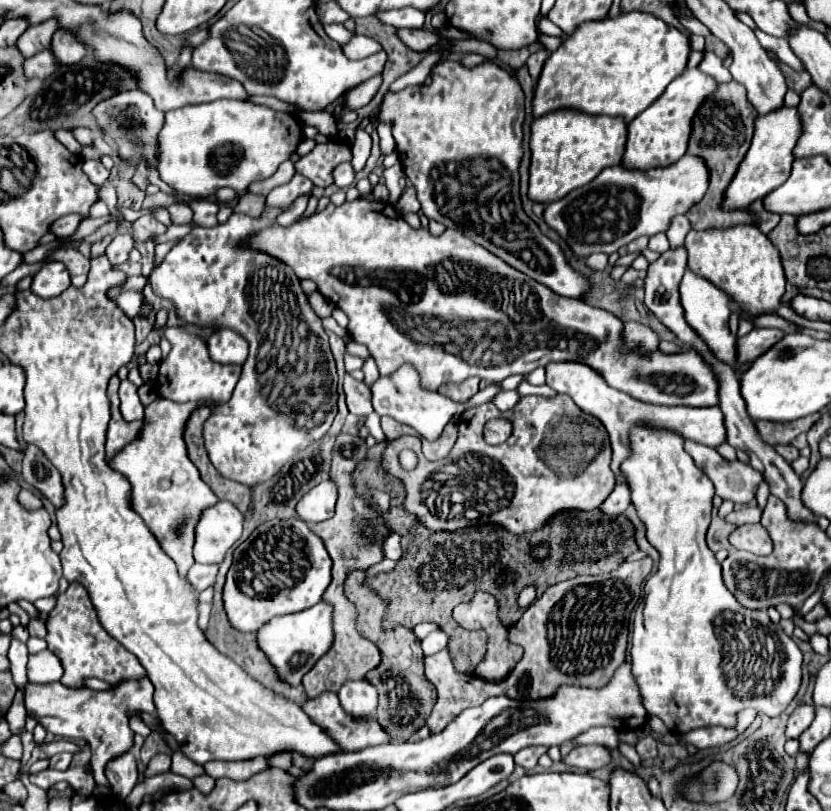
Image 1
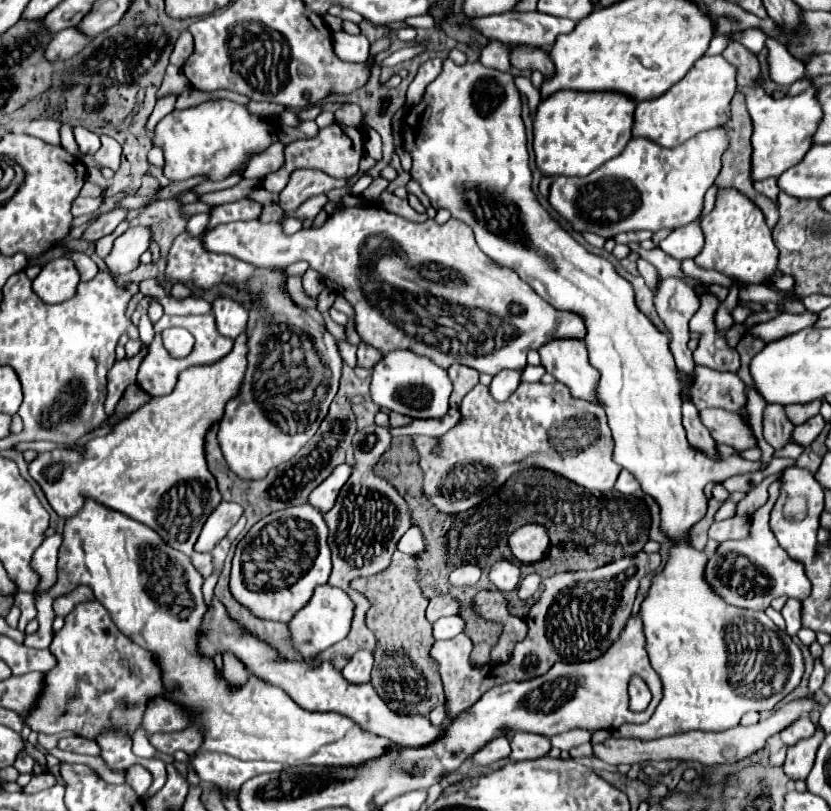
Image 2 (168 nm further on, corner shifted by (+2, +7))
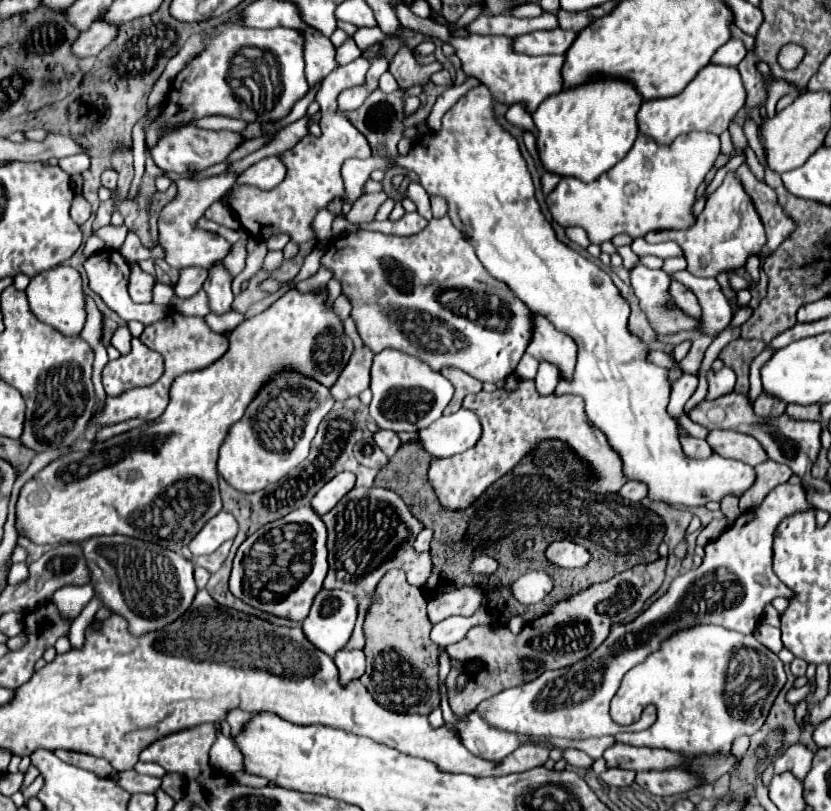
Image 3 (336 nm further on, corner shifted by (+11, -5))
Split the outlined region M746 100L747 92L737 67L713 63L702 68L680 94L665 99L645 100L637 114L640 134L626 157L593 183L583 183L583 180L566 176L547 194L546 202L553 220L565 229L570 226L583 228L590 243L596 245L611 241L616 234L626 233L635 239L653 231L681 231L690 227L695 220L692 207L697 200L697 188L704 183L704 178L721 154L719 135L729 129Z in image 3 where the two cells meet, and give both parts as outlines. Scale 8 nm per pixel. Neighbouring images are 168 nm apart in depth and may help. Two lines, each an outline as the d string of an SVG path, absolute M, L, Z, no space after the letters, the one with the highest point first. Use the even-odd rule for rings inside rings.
M711 63L702 68L680 94L665 99L645 100L637 114L639 133L663 146L693 131L720 135L729 129L746 100L747 92L737 67Z
M693 131L678 136L668 146L655 143L654 139L639 134L626 157L610 168L610 171L601 174L593 183L583 183L583 180L572 176L560 179L556 188L547 194L547 206L557 224L565 229L570 226L583 228L590 243L596 245L611 241L616 234L626 233L635 239L658 230L681 231L694 223L692 207L697 200L697 188L704 183L704 178L713 169L714 161L717 161L719 154L721 140L717 134Z

